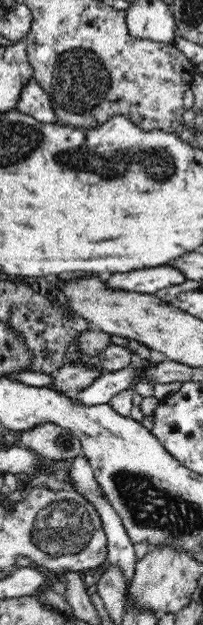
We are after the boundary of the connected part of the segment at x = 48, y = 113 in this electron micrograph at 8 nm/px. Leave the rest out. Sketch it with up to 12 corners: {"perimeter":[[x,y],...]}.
{"perimeter":[[36,80],[23,89],[17,109],[40,123],[62,126],[48,93]]}

